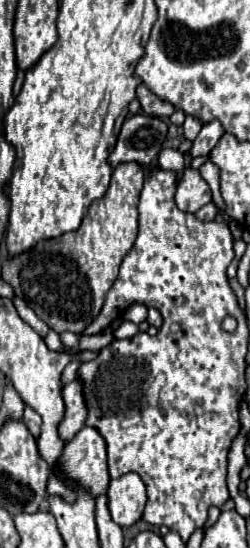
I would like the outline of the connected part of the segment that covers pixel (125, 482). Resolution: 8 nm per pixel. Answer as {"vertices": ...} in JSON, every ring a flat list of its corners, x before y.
{"vertices":[[127,473,119,479,111,479,107,487,107,499,113,521,121,527,129,527,143,515,143,507,147,501,145,483,137,473]]}

